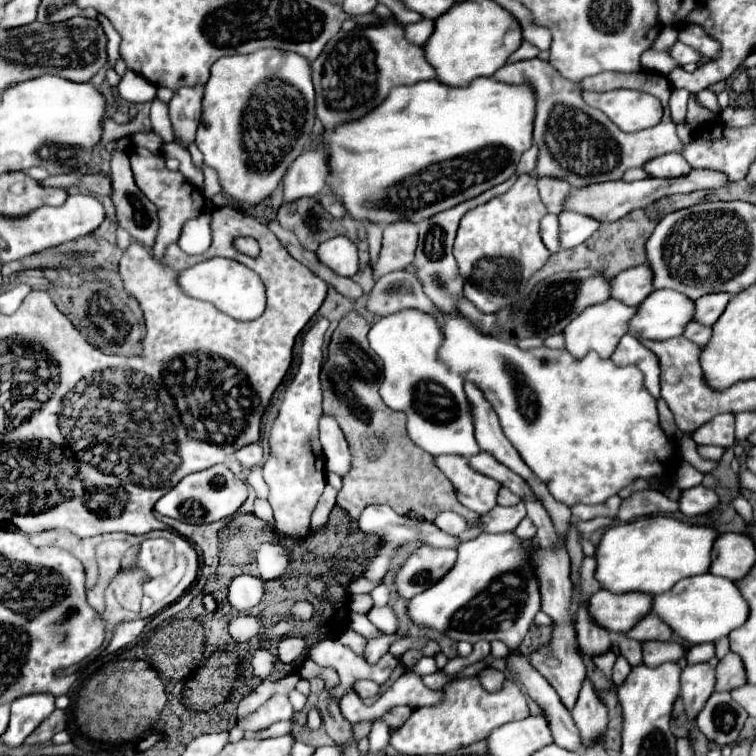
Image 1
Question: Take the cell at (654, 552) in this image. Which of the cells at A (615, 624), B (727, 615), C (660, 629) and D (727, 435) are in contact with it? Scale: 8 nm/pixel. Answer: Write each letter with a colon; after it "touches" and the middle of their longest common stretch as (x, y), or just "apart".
A: touches (627, 593)
B: touches (678, 581)
C: apart
D: apart

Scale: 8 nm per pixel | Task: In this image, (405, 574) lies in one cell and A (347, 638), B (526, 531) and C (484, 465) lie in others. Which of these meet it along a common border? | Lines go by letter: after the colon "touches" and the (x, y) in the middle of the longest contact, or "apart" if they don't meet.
A: apart
B: apart
C: apart

